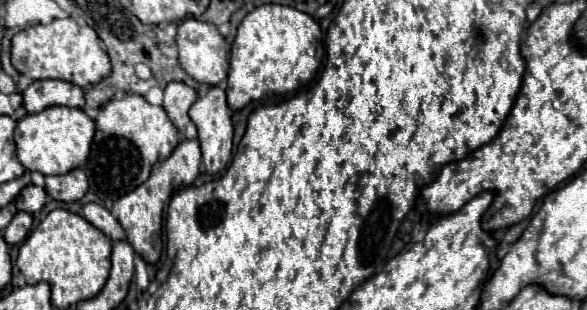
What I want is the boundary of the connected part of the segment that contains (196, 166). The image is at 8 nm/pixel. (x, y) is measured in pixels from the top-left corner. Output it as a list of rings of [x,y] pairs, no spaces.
[[[184,140],[184,142],[178,144],[178,148],[172,152],[172,156],[168,160],[154,166],[150,178],[142,186],[138,186],[130,194],[126,194],[126,196],[122,196],[120,200],[114,202],[112,216],[120,222],[120,226],[126,232],[128,244],[134,248],[134,252],[138,256],[144,258],[144,262],[156,264],[160,260],[164,204],[172,198],[172,194],[176,190],[180,190],[184,186],[190,186],[196,180],[196,176],[200,174],[200,162],[202,162],[200,144],[196,140]]]

